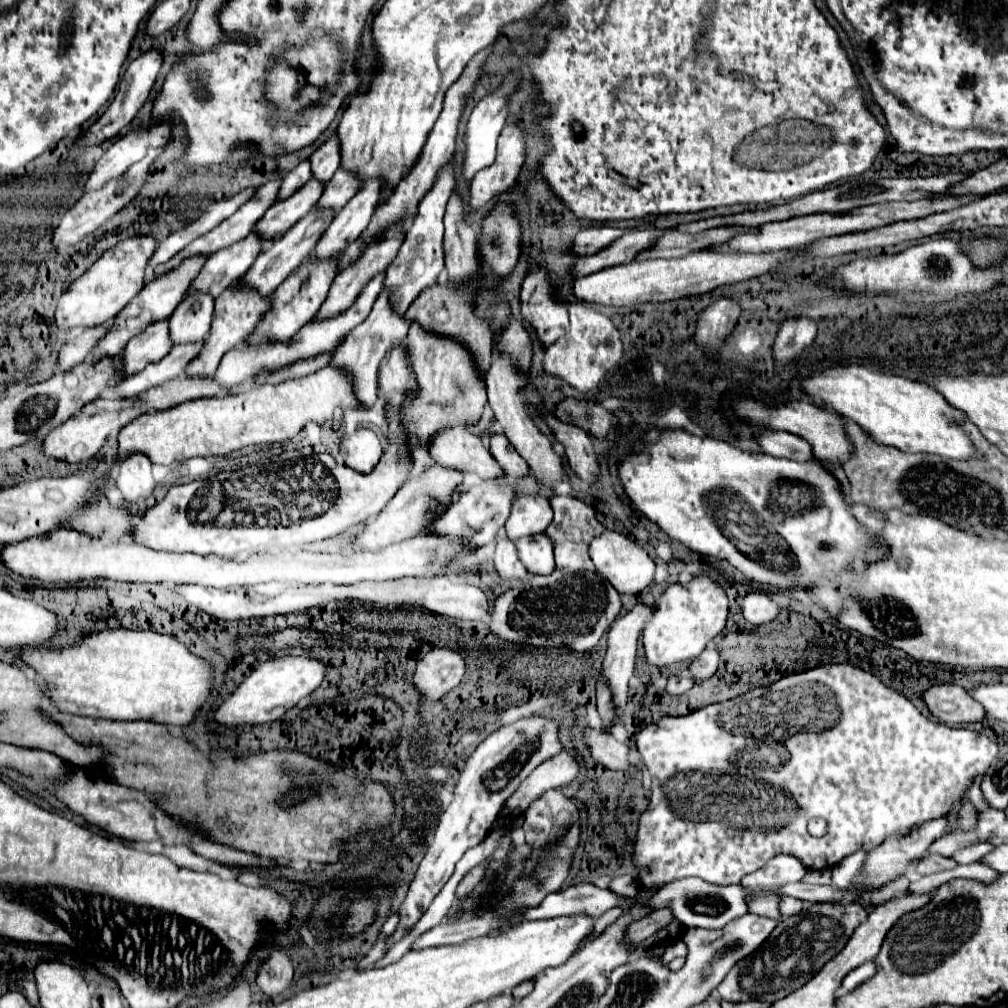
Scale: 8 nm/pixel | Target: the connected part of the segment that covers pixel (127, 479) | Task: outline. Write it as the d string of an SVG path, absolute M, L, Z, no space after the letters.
M134 453L134 457L124 459L118 465L116 487L122 491L126 503L136 503L150 497L156 487L152 477L152 463L142 457L142 453Z

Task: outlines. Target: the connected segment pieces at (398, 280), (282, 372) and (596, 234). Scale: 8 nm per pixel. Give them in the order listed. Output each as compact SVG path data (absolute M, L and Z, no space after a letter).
M450 159L440 169L432 189L420 201L418 213L416 213L412 225L406 231L404 245L400 247L400 253L396 255L396 259L386 269L386 283L384 285L392 285L392 289L396 289L396 309L400 309L400 313L406 313L410 303L428 285L434 285L438 275L440 275L440 271L444 269L444 251L442 251L444 225L442 225L442 217L444 217L444 211L446 211L448 197L450 197L450 193L454 189L454 183L456 183L454 181L454 159Z
M322 353L322 355L316 355L316 357L310 357L310 359L300 359L300 361L294 361L292 365L284 367L284 369L278 369L278 371L272 371L272 373L260 373L256 377L256 385L264 385L264 383L282 383L282 381L288 381L288 379L298 379L298 377L308 377L324 367L330 365L330 359L332 359L332 353Z
M590 227L590 229L584 229L584 231L578 233L572 251L580 253L580 255L584 255L584 253L592 255L592 253L612 245L624 233L626 233L626 229L612 229L612 227L596 227L596 229Z

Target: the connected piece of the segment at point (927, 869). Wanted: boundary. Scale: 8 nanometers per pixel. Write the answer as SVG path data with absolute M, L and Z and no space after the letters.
M928 853L922 861L918 861L916 871L920 875L930 875L930 873L936 873L936 871L942 871L942 869L952 869L952 867L956 867L956 863L952 859L940 857L938 853Z

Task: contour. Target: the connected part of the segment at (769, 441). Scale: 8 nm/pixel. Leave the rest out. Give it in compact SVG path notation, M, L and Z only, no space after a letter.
M762 431L762 433L756 433L754 437L756 437L756 443L760 445L760 449L768 455L788 457L788 459L796 459L796 461L814 459L810 445L804 443L802 437L796 437L794 433L788 433L788 431Z

